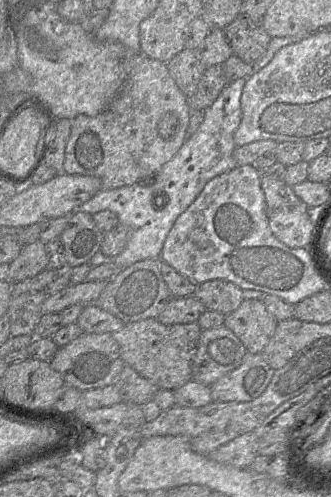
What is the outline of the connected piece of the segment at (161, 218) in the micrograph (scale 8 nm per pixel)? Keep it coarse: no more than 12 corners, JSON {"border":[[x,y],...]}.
{"border":[[247,78],[145,182],[78,208],[130,228],[117,271],[160,259],[176,219],[211,179],[238,166],[234,135]]}

